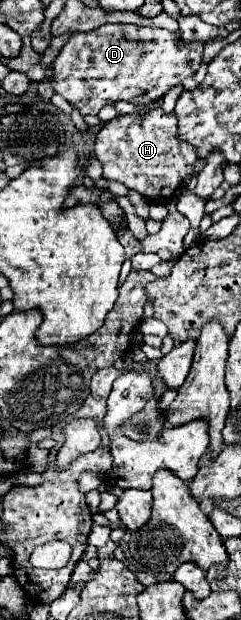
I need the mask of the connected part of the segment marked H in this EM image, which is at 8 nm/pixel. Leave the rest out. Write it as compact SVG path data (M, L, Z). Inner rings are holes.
M163 109L145 115L121 115L105 123L95 139L95 157L103 165L105 179L121 181L149 201L171 199L183 181L193 175L191 163L197 161L193 145L177 137L177 117L163 113Z

